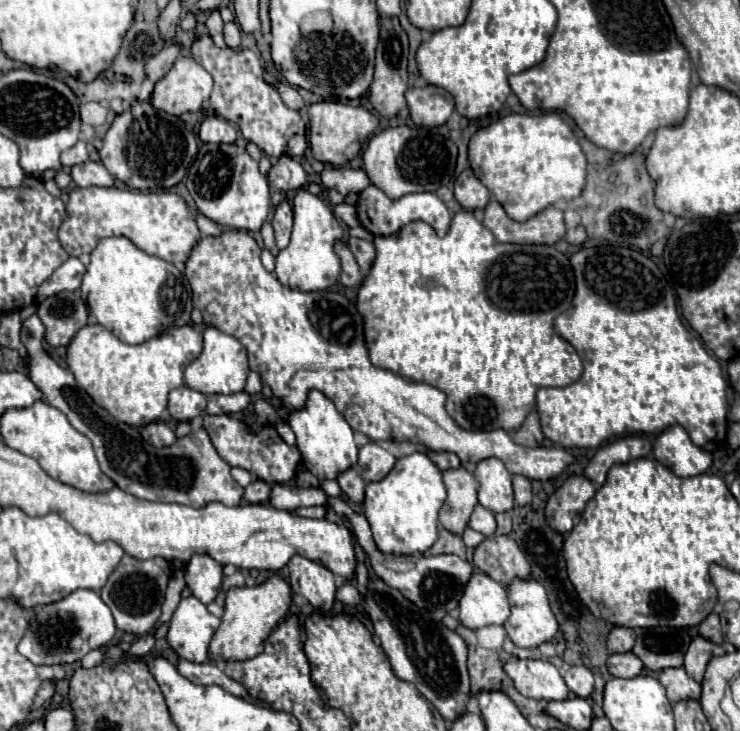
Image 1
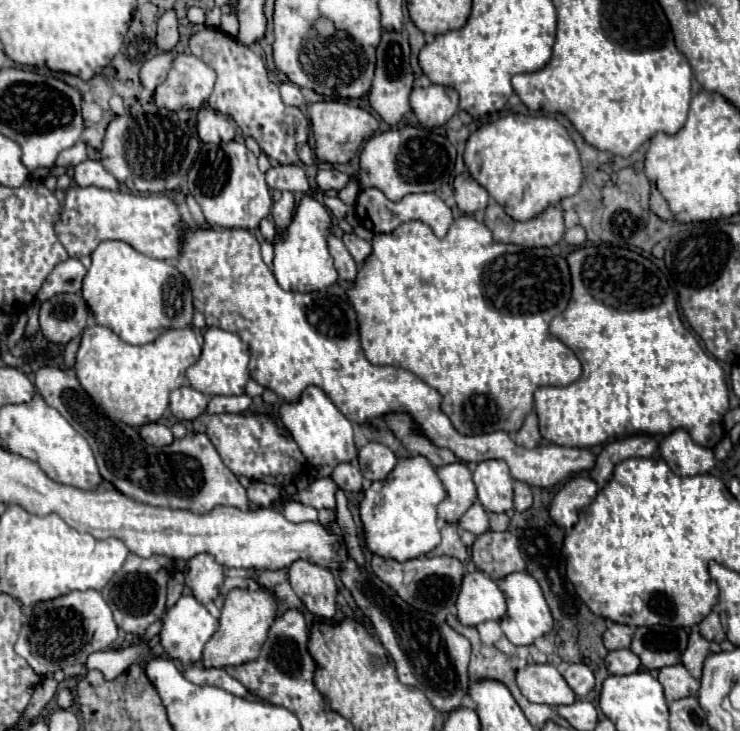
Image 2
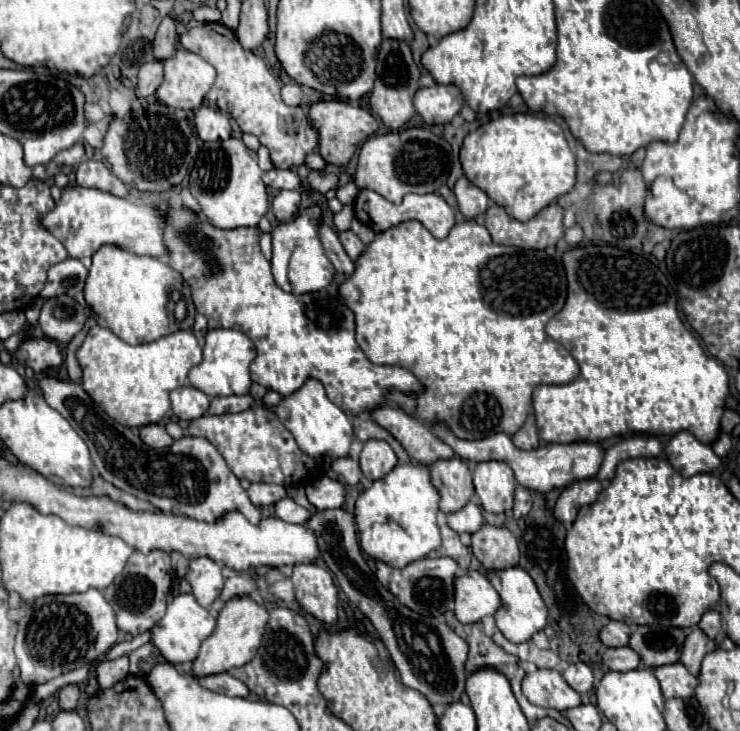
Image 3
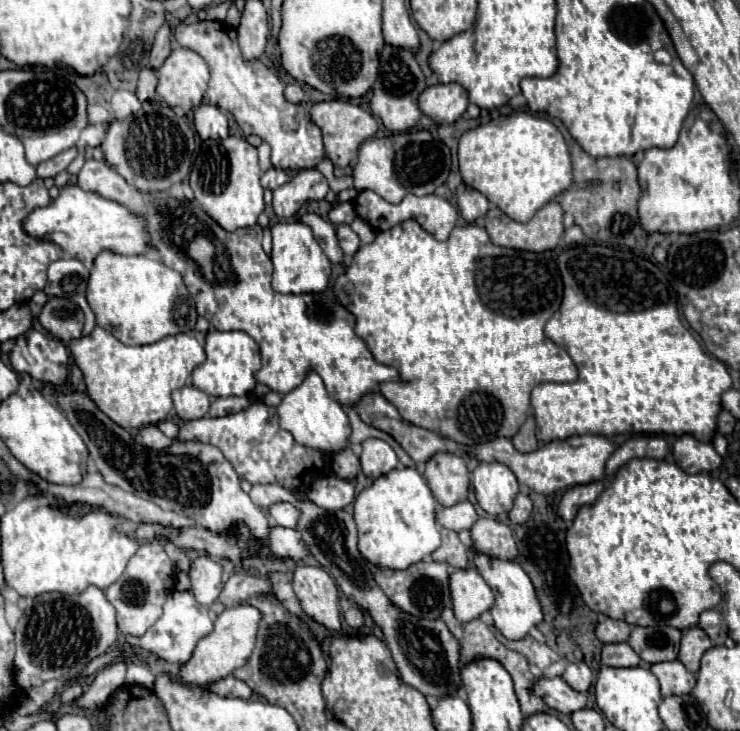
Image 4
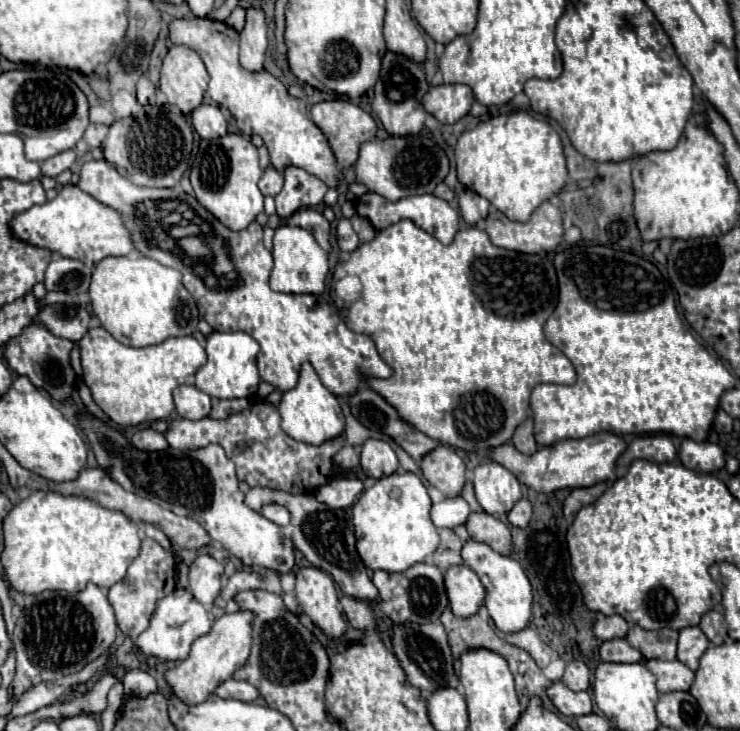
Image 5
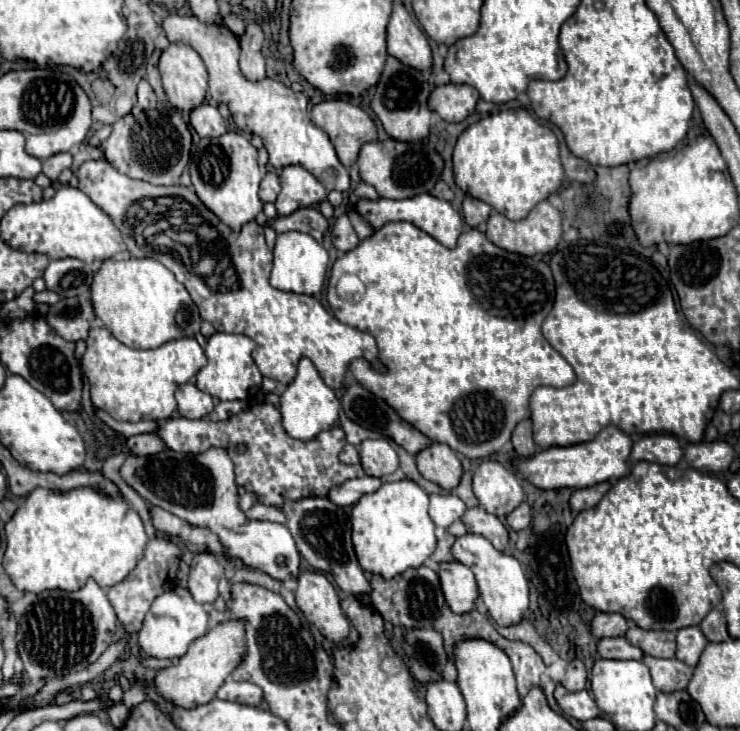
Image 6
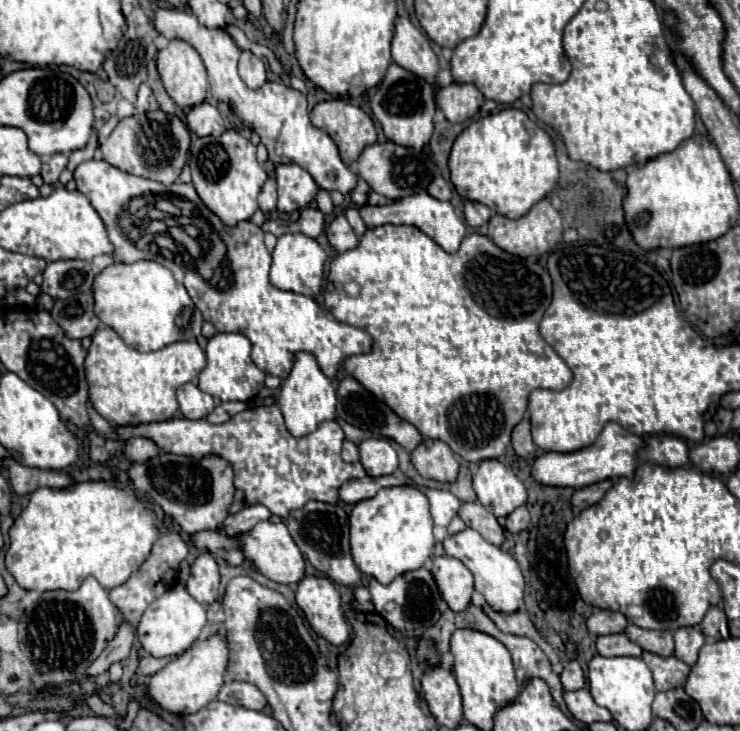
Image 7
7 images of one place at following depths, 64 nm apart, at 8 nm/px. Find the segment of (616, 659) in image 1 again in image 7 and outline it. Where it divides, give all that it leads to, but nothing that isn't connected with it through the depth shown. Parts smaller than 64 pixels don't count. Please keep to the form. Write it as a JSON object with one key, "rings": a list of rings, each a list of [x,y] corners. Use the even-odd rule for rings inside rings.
{"rings":[[[626,634],[616,636],[600,636],[596,640],[596,648],[600,656],[640,656],[642,648],[626,638]]]}

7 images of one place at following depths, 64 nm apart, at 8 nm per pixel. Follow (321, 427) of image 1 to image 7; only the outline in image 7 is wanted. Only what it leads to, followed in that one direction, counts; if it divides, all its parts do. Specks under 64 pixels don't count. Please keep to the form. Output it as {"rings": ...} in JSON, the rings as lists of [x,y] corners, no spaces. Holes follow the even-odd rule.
{"rings":[[[300,352],[294,360],[294,368],[290,376],[282,382],[282,392],[278,396],[278,406],[284,414],[286,428],[292,436],[300,438],[314,432],[322,422],[332,420],[336,416],[336,390],[332,382],[324,376],[316,358],[308,352]]]}

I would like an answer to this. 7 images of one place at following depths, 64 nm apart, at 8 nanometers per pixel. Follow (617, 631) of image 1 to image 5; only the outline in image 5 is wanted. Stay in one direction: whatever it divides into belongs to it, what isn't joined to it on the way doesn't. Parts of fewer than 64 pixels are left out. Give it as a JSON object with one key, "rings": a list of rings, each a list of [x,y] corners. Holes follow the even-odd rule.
{"rings":[[[604,616],[594,624],[594,634],[598,640],[624,638],[628,634],[628,624],[622,616]]]}

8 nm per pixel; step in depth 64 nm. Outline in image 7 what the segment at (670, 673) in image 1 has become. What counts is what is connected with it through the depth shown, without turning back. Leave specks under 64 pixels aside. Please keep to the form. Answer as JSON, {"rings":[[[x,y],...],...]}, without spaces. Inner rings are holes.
{"rings":[[[644,652],[642,660],[648,664],[648,668],[654,674],[654,686],[656,690],[672,690],[678,686],[684,686],[688,674],[690,674],[690,666],[684,664],[682,660],[678,660],[676,656],[656,656],[652,652]]]}

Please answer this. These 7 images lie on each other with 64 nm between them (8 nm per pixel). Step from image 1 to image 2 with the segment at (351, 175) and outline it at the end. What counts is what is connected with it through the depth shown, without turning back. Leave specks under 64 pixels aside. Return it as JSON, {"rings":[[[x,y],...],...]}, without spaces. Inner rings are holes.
{"rings":[[[318,170],[318,176],[316,176],[316,182],[322,190],[336,190],[336,192],[340,192],[350,180],[358,180],[358,178],[352,178],[338,170]]]}

